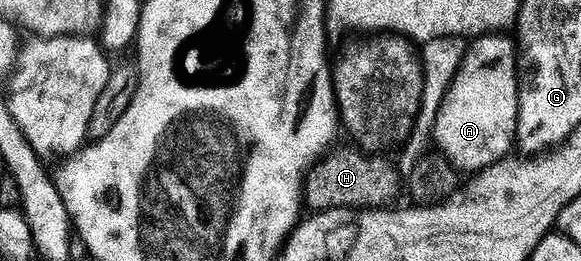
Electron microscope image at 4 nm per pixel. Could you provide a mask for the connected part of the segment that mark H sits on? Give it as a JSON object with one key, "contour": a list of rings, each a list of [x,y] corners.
{"contour":[[[333,147],[331,151],[320,157],[311,168],[307,169],[304,181],[303,203],[312,207],[313,213],[329,212],[339,208],[355,208],[357,210],[384,210],[400,192],[400,172],[388,160],[379,160],[376,156],[367,156],[364,152],[355,152],[352,148]]]}

